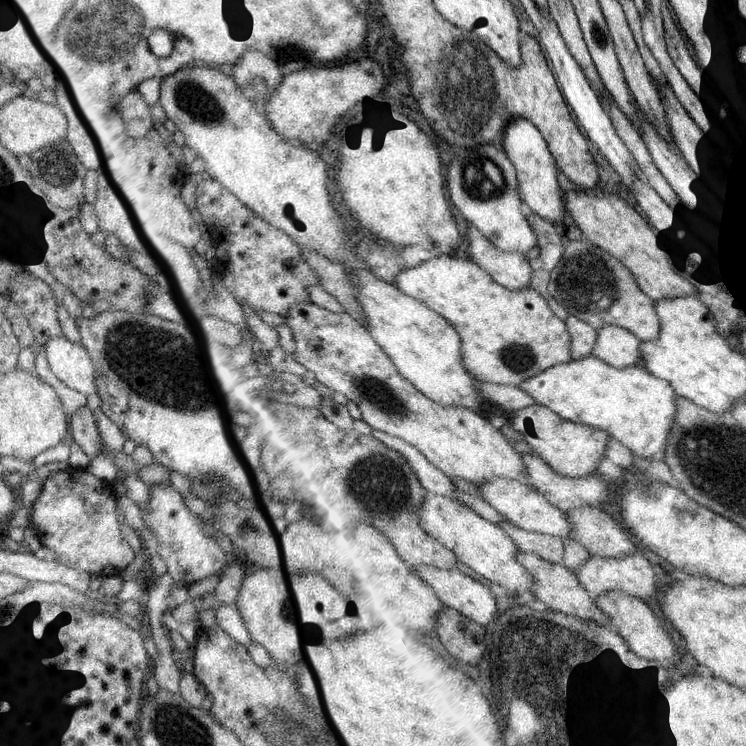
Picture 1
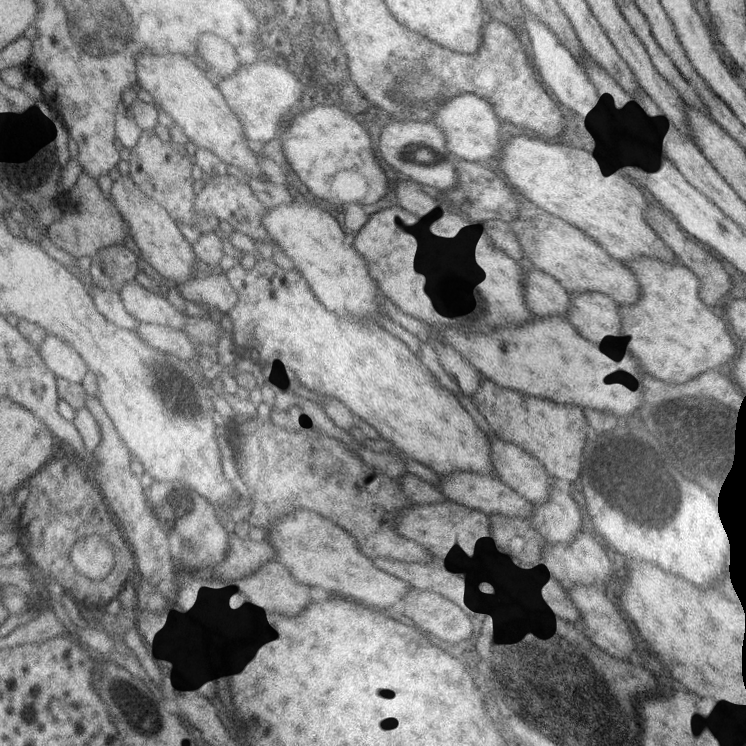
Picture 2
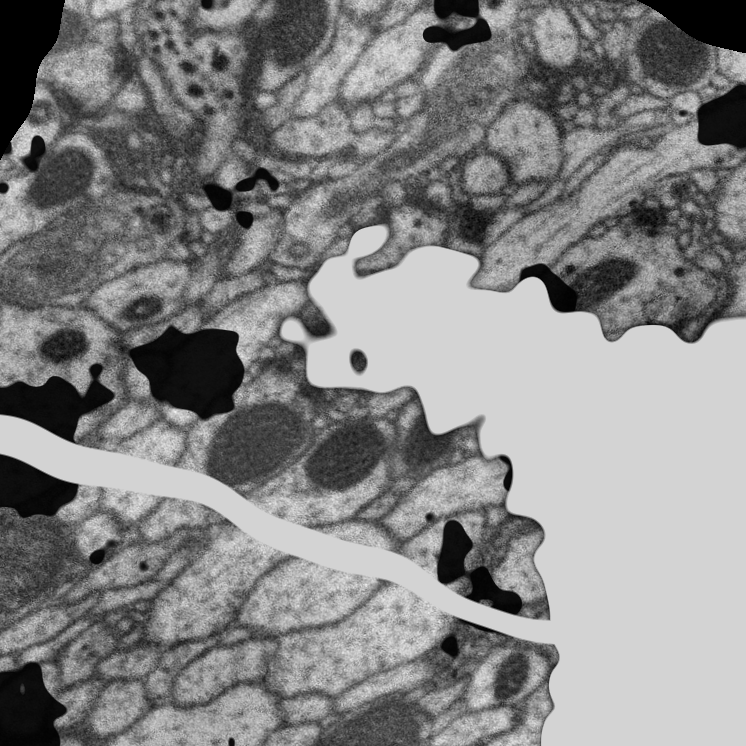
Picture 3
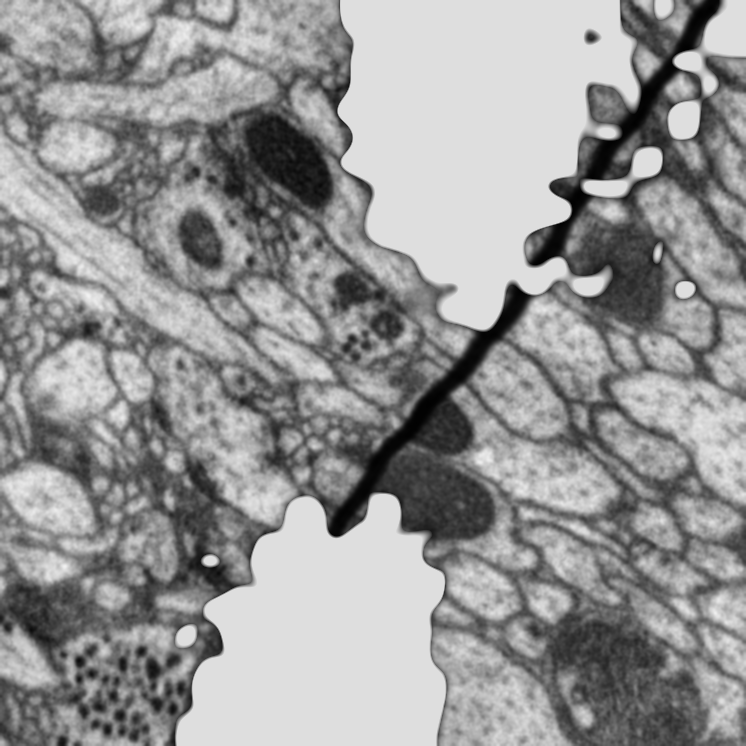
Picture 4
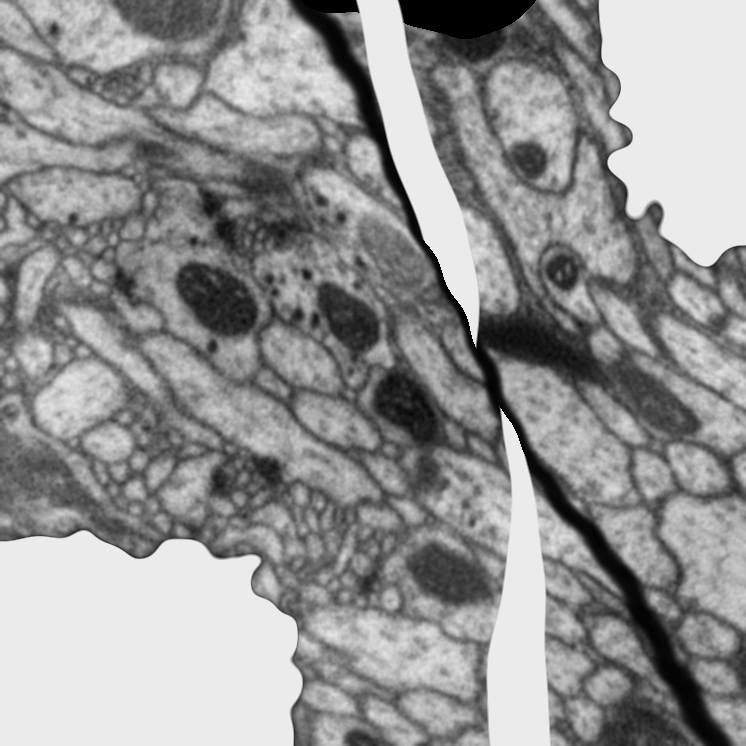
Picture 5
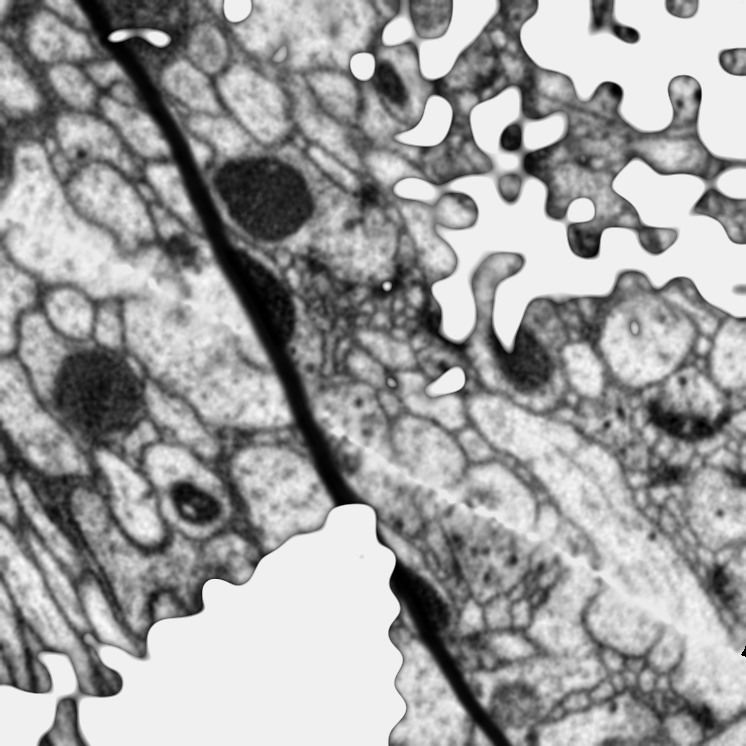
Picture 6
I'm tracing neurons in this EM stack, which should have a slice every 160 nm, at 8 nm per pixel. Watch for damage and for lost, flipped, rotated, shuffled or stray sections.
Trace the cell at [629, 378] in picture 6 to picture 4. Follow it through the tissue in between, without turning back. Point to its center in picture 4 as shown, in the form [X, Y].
[78, 382]

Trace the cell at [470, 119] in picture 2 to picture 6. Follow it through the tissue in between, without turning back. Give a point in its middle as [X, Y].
[134, 504]

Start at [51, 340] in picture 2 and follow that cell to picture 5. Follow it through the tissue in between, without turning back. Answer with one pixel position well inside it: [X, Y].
[110, 442]

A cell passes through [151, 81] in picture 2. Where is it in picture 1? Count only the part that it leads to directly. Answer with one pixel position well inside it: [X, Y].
[280, 181]

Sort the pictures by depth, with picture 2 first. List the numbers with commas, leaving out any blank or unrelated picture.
2, 1, 6, 4, 3, 5

